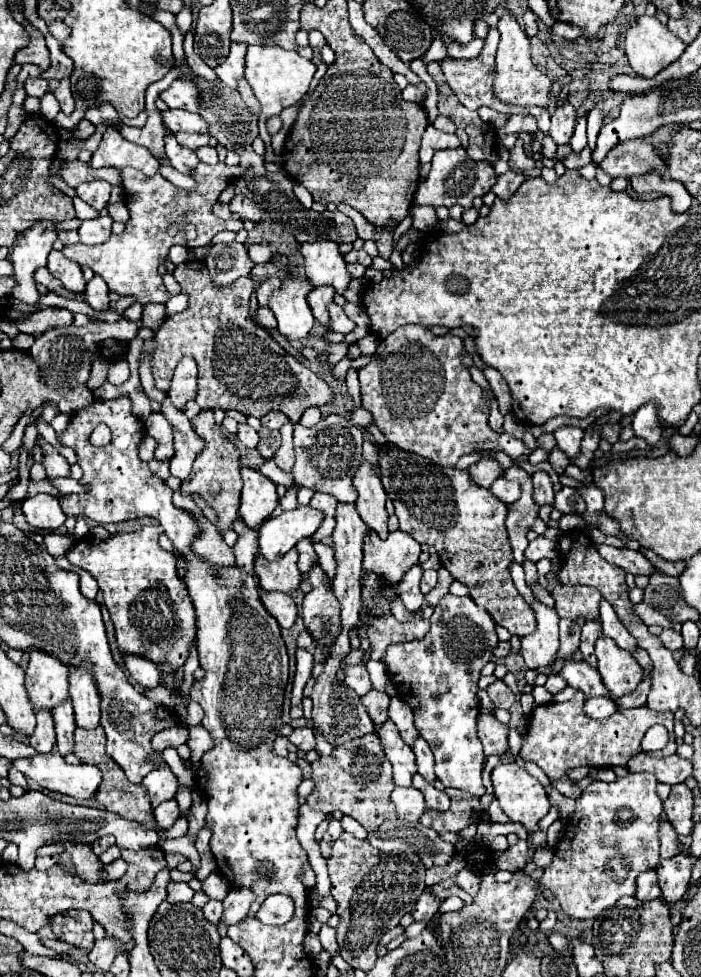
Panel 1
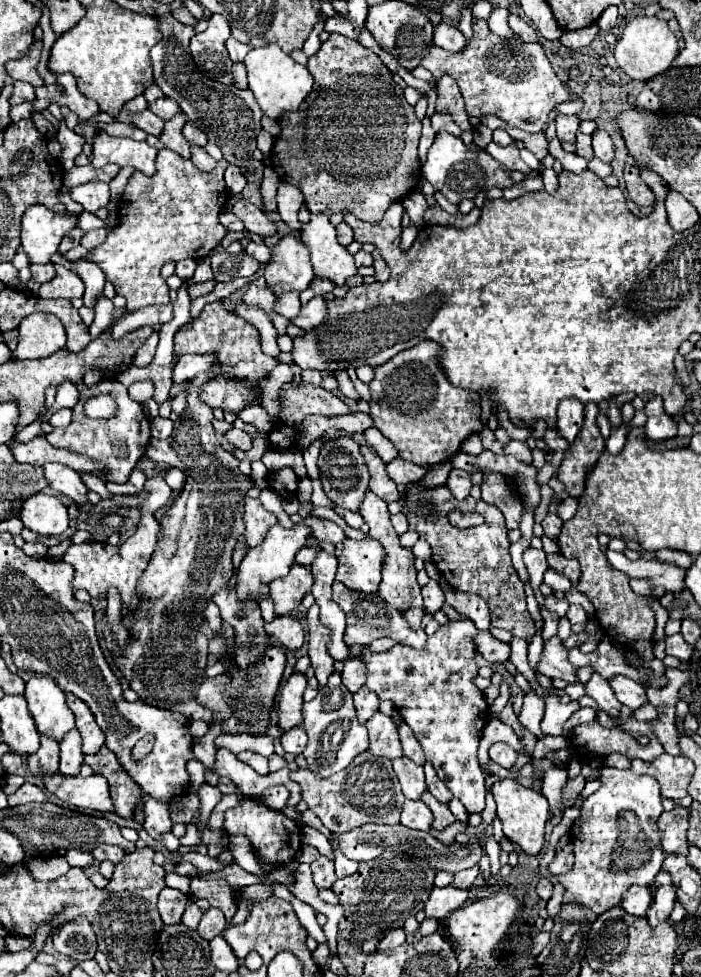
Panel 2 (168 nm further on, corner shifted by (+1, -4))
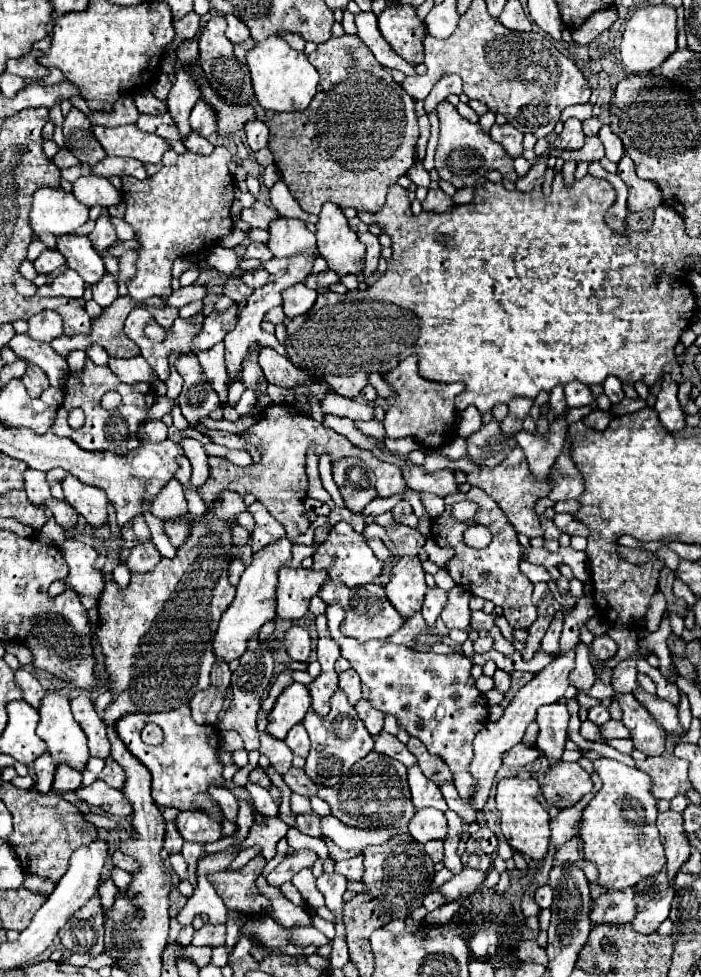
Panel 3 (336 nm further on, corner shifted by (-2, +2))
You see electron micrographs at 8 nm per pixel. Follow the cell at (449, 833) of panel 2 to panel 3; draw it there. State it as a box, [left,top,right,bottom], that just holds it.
[426,840,444,864]

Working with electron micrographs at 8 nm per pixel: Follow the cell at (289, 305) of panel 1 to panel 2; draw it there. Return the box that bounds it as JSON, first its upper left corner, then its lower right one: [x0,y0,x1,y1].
[265,234,315,298]

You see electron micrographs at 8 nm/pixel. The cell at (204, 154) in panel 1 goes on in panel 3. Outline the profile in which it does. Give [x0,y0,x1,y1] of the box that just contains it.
[184,132,214,156]

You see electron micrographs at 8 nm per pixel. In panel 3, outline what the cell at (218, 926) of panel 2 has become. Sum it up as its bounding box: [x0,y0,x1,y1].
[192,924,226,946]

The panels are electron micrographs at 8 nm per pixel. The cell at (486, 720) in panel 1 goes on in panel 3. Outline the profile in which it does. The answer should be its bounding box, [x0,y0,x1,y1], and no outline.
[504,742,540,768]

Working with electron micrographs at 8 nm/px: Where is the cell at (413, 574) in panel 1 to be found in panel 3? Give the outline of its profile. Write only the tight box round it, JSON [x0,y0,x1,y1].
[388,612,426,644]

